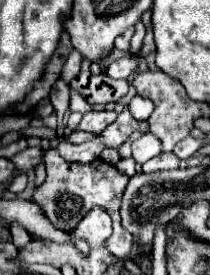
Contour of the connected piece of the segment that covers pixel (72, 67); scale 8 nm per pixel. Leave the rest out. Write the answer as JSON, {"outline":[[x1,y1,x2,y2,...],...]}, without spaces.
{"outline":[[73,51,73,53,69,55,69,59,67,59,65,67,63,67,63,73,61,73,60,78,65,79,65,81,69,83,69,81,71,81,75,75,79,75,81,61,83,61,83,57,81,57,77,51]]}

